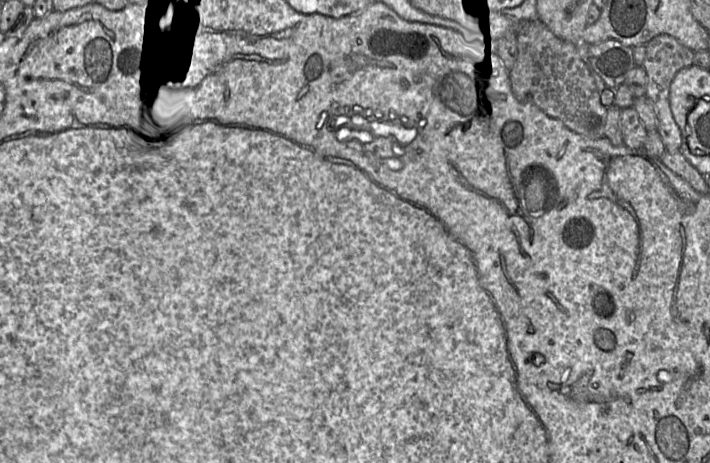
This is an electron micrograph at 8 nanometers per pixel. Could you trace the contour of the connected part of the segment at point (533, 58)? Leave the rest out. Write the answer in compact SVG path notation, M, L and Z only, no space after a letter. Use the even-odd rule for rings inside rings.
M538 18L519 22L518 55L510 70L515 96L522 102L536 105L576 133L591 139L605 137L608 108L602 104L601 92L577 52L576 45L555 36Z

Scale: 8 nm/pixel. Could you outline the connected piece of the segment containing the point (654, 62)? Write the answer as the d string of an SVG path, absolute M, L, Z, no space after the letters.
M660 34L646 44L646 55L642 64L647 74L646 95L653 101L656 107L657 130L665 146L665 151L670 153L680 151L682 140L681 131L674 120L670 108L670 85L677 72L693 65L693 60L694 52L668 34Z

